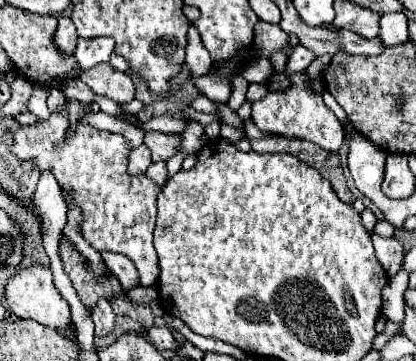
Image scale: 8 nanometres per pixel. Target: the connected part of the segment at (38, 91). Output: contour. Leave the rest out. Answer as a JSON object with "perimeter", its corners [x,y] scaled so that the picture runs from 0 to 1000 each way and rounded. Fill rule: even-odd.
{"perimeter":[[[84,233],[79,238],[79,260],[75,260],[70,283],[65,283],[65,305],[75,316],[84,316],[89,327],[103,327],[108,332],[123,316],[118,299],[113,299],[113,266],[118,266],[118,238]]]}

